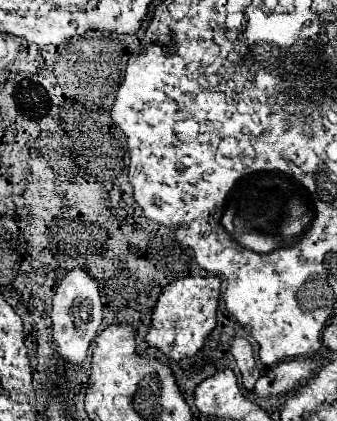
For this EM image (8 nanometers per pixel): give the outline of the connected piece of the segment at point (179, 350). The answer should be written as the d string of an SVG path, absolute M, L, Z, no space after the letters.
M184 277L174 281L166 291L162 291L154 315L152 315L152 327L146 335L146 341L154 347L158 347L166 357L180 361L184 357L196 355L208 333L216 327L216 307L220 297L220 277Z

